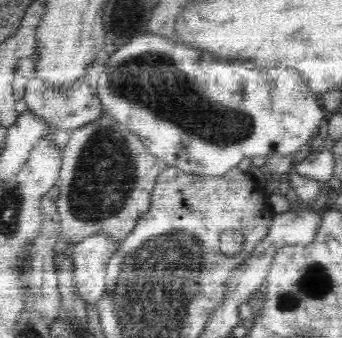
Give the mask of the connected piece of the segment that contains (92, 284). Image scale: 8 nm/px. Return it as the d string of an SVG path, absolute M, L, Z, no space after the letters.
M106 233L87 236L72 246L72 266L78 295L95 305L106 292L108 261L117 251L114 239Z

